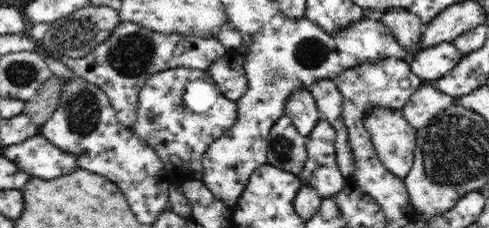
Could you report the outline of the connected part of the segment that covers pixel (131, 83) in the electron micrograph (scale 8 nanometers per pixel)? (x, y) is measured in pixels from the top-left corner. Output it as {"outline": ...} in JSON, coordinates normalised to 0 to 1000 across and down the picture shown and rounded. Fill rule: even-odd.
{"outline":[[[274,96],[241,101],[229,154],[198,197],[172,250],[125,246],[123,268],[147,307],[153,333],[196,368],[217,404],[225,461],[237,482],[237,522],[260,561],[278,539],[286,386],[307,329],[344,298],[382,294],[423,307],[442,259],[468,232],[442,167],[409,167],[395,154],[329,149]]]}

